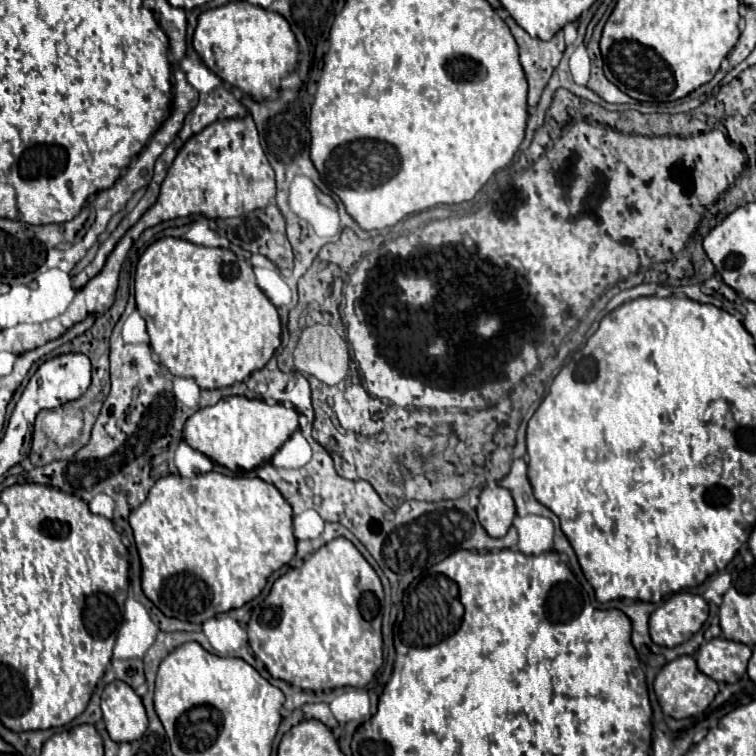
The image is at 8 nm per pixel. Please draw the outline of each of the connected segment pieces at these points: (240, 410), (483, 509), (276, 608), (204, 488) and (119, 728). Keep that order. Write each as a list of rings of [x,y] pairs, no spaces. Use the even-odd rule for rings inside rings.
[[[229,396],[191,414],[185,422],[183,438],[191,448],[203,452],[213,462],[227,466],[229,470],[235,470],[235,466],[253,470],[261,464],[267,464],[297,428],[299,414],[293,408],[285,408],[279,402],[267,404],[257,398],[251,400],[245,396]]]
[[[497,484],[485,486],[479,494],[477,514],[481,526],[487,530],[489,536],[505,536],[515,518],[515,502],[511,498],[511,492]]]
[[[335,538],[313,552],[301,568],[291,568],[273,582],[261,604],[259,618],[249,622],[249,646],[273,678],[285,680],[299,688],[363,688],[383,664],[381,596],[383,586],[371,564],[347,538]]]
[[[221,472],[199,474],[191,480],[175,474],[163,476],[151,486],[145,502],[129,516],[141,558],[143,594],[165,616],[193,624],[203,624],[203,620],[209,620],[213,614],[241,608],[259,596],[271,572],[289,564],[295,556],[291,520],[293,514],[289,502],[273,484],[261,478],[225,476]],[[191,484],[197,492],[189,490]]]
[[[113,680],[105,686],[101,710],[111,740],[119,744],[139,740],[147,730],[149,720],[141,698],[129,684],[123,684],[121,680]]]

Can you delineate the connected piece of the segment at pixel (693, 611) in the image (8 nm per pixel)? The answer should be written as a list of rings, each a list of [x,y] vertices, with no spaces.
[[[689,592],[671,594],[649,618],[651,640],[659,646],[673,648],[687,642],[707,620],[707,602]]]

